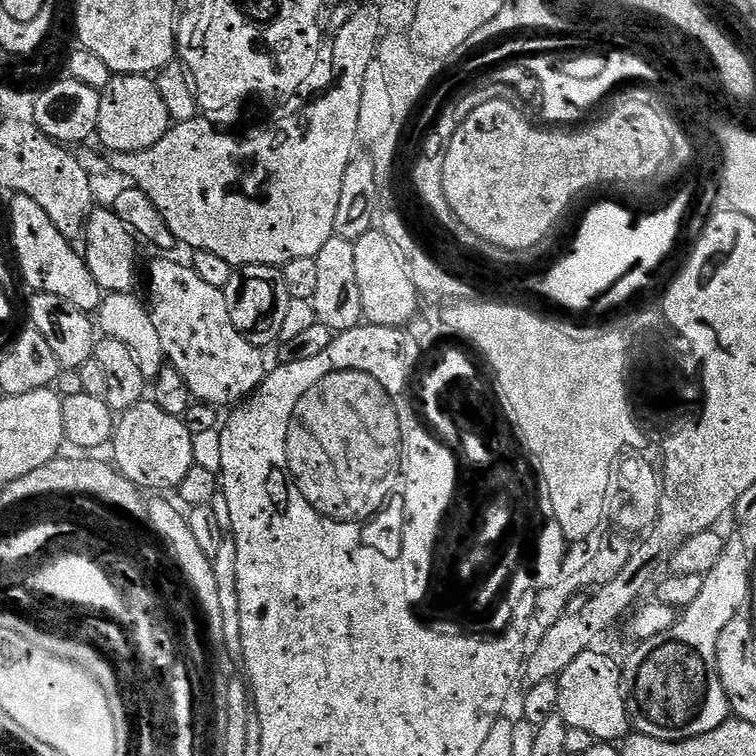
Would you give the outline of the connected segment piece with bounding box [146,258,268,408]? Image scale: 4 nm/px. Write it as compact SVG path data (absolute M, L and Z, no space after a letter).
M158 258L150 266L148 280L149 292L146 302L154 323L154 330L161 339L162 350L171 367L174 367L185 380L191 397L201 403L208 403L216 408L228 404L235 405L247 399L260 387L268 373L264 354L255 344L246 339L234 322L230 320L230 310L226 303L223 289L207 285L196 271L187 263L176 262L170 258Z

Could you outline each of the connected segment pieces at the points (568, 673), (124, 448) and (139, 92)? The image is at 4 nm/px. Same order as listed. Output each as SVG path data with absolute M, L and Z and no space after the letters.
M589 650L578 654L566 670L556 680L558 686L558 714L566 722L566 726L574 730L587 730L589 734L594 734L598 742L620 742L629 735L630 717L628 714L628 702L626 699L626 684L622 679L622 668L615 664L604 652Z
M145 398L117 419L110 445L111 459L120 473L130 478L137 488L153 488L156 491L153 493L164 494L167 488L179 489L182 478L196 467L193 435L181 417L166 413L155 400Z
M113 75L110 86L106 86L100 93L96 131L98 140L109 148L109 153L150 150L154 142L168 133L172 123L172 115L166 110L166 102L162 102L162 94L158 94L155 79L147 75Z

